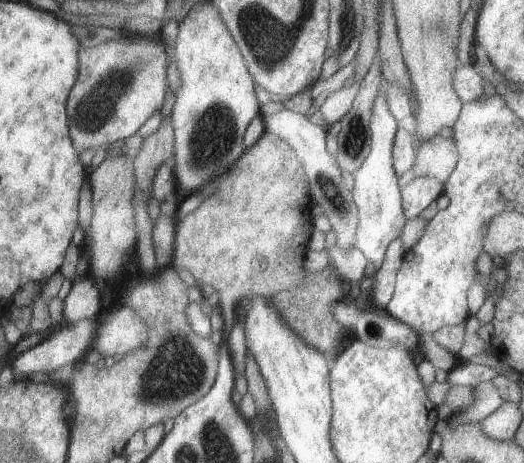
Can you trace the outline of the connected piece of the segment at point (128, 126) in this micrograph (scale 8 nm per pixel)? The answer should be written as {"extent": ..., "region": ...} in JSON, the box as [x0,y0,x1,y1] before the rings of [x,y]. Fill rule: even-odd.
{"extent":[69,31,171,151],"region":[[[125,31],[121,39],[105,41],[92,47],[81,47],[81,75],[72,91],[69,102],[69,115],[74,142],[79,151],[106,148],[111,143],[125,141],[133,135],[140,134],[141,129],[149,123],[149,119],[165,109],[165,97],[171,93],[169,85],[169,54],[165,36],[132,33]]]}

